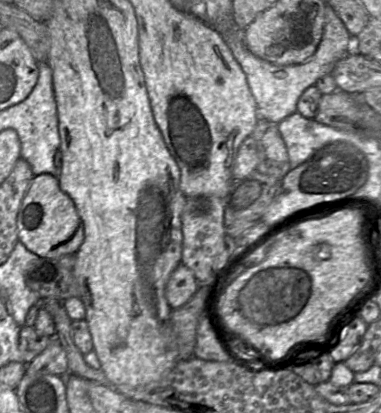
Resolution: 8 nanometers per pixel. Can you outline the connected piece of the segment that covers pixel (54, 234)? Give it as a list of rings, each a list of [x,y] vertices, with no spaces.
[[[48,173],[32,180],[18,212],[17,228],[18,241],[42,258],[57,259],[76,254],[84,241],[84,225],[74,201],[61,190],[59,179]]]

